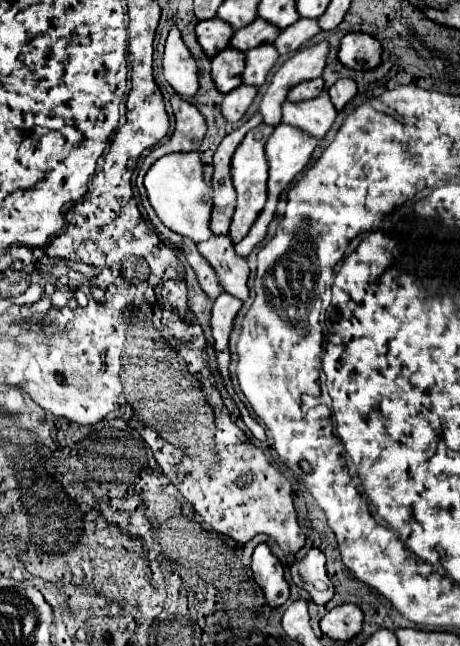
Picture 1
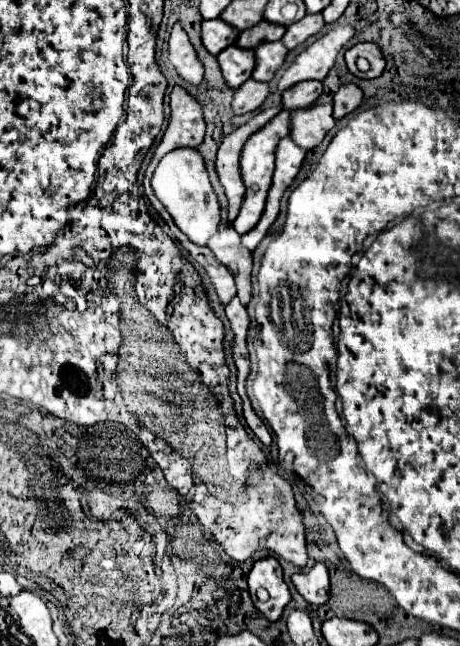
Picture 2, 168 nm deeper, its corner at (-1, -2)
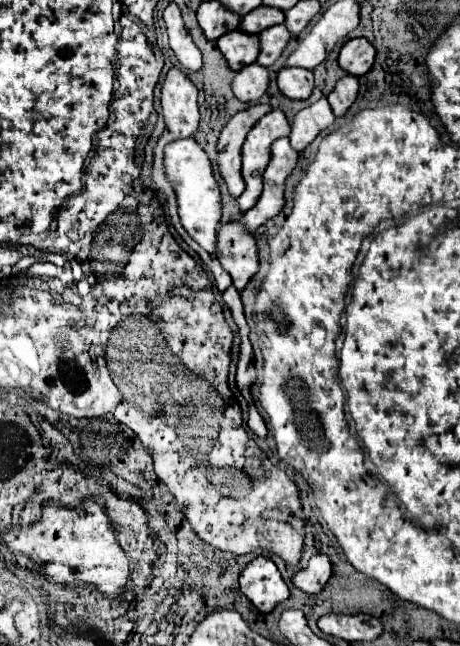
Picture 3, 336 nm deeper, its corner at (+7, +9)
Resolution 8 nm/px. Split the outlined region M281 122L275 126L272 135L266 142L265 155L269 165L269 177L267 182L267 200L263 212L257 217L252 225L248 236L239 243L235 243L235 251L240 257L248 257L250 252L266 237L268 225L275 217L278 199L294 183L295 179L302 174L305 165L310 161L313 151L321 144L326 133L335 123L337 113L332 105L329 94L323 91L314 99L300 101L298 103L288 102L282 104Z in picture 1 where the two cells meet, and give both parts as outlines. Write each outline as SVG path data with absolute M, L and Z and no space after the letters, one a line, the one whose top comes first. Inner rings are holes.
M323 91L314 99L288 102L282 104L281 122L291 127L304 130L307 136L318 138L321 142L335 123L337 113L329 94Z
M282 122L275 126L272 135L266 142L265 155L269 165L269 177L267 182L267 200L263 212L257 217L255 224L252 225L248 236L244 237L239 243L235 243L235 251L240 257L248 257L250 252L263 241L266 237L268 225L275 217L278 199L283 192L286 192L294 183L295 179L302 174L305 165L310 161L313 151L321 144L321 141L316 137L307 136L304 130L291 127Z

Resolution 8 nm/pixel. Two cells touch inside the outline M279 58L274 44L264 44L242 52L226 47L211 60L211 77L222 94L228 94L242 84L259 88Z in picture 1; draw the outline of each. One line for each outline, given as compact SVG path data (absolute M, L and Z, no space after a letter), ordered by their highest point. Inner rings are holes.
M264 44L245 52L245 69L242 72L243 84L259 88L266 81L266 76L279 58L274 44Z
M226 47L211 60L211 77L222 94L228 94L243 84L242 72L245 69L245 52Z

